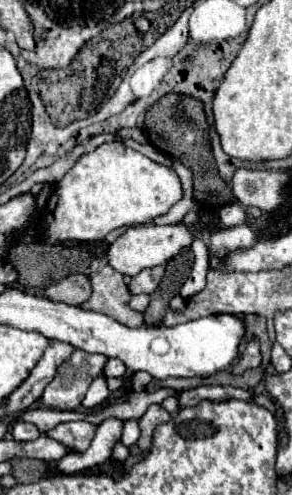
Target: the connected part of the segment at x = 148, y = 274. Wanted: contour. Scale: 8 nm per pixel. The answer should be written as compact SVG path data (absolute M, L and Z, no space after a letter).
M151 267L151 269L143 269L141 273L137 273L131 283L129 283L129 291L131 293L153 293L163 277L163 267Z

